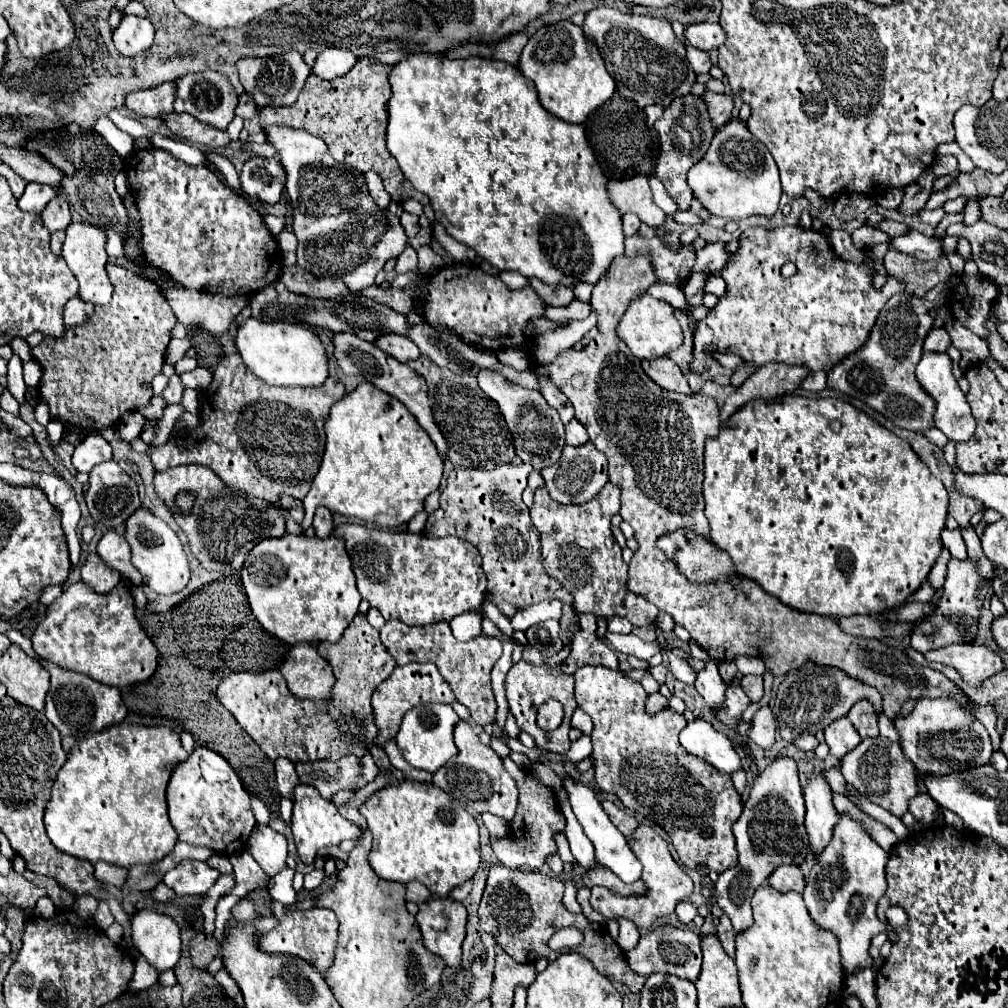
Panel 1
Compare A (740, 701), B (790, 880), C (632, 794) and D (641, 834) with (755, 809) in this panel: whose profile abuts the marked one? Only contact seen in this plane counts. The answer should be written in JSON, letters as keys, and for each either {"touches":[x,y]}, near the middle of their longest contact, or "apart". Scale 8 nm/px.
{"A":"apart","B":{"touches":[778,867]},"C":{"touches":[734,839]},"D":"apart"}

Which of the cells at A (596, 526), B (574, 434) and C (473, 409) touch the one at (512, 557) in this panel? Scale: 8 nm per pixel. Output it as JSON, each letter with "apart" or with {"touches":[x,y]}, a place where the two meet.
{"A":{"touches":[541,559]},"B":"apart","C":{"touches":[481,468]}}

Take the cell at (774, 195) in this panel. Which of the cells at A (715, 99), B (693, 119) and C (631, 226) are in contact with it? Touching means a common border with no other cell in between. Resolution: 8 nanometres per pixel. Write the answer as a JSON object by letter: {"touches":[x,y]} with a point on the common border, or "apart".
{"A":{"touches":[725,126]},"B":{"touches":[696,163]},"C":"apart"}

